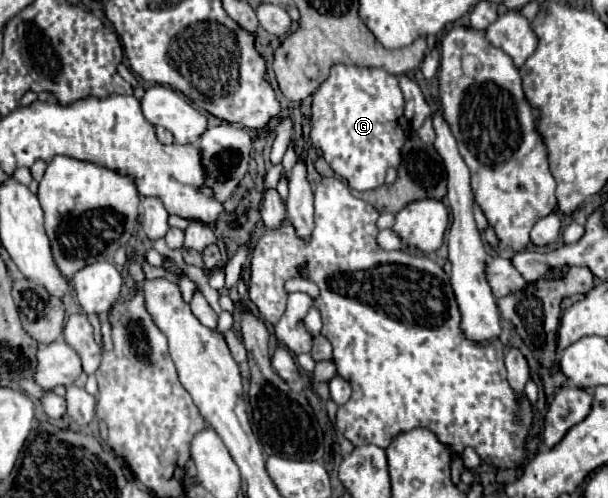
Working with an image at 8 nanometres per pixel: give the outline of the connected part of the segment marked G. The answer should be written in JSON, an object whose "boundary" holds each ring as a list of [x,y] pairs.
{"boundary":[[[335,64],[329,78],[313,94],[311,144],[323,152],[333,172],[345,178],[355,190],[381,186],[387,168],[399,166],[407,130],[399,80],[381,68]]]}

